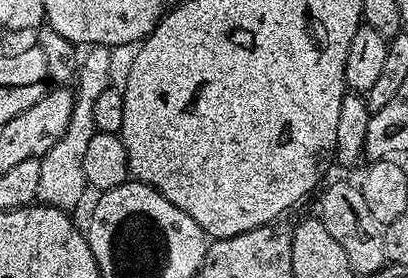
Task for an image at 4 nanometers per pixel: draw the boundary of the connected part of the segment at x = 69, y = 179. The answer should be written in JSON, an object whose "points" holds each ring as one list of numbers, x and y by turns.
{"points":[[87,46,84,49,83,59,79,62,79,83,73,86,75,95,75,103,73,104,73,116,69,118,69,128,65,128,65,136,61,136,61,140,57,140,57,144,53,144,53,148,49,148,49,152,45,152,39,159,41,164,41,177,37,183,37,199,42,205,52,206,58,210,68,212,74,211,74,206,83,198,83,193,88,193,89,187,85,180,85,151,89,144,89,140,93,140,96,134,95,121,93,120,93,108,97,105,97,100,101,97,101,92,105,92,112,85,111,82,111,54,112,47,109,46]]}

